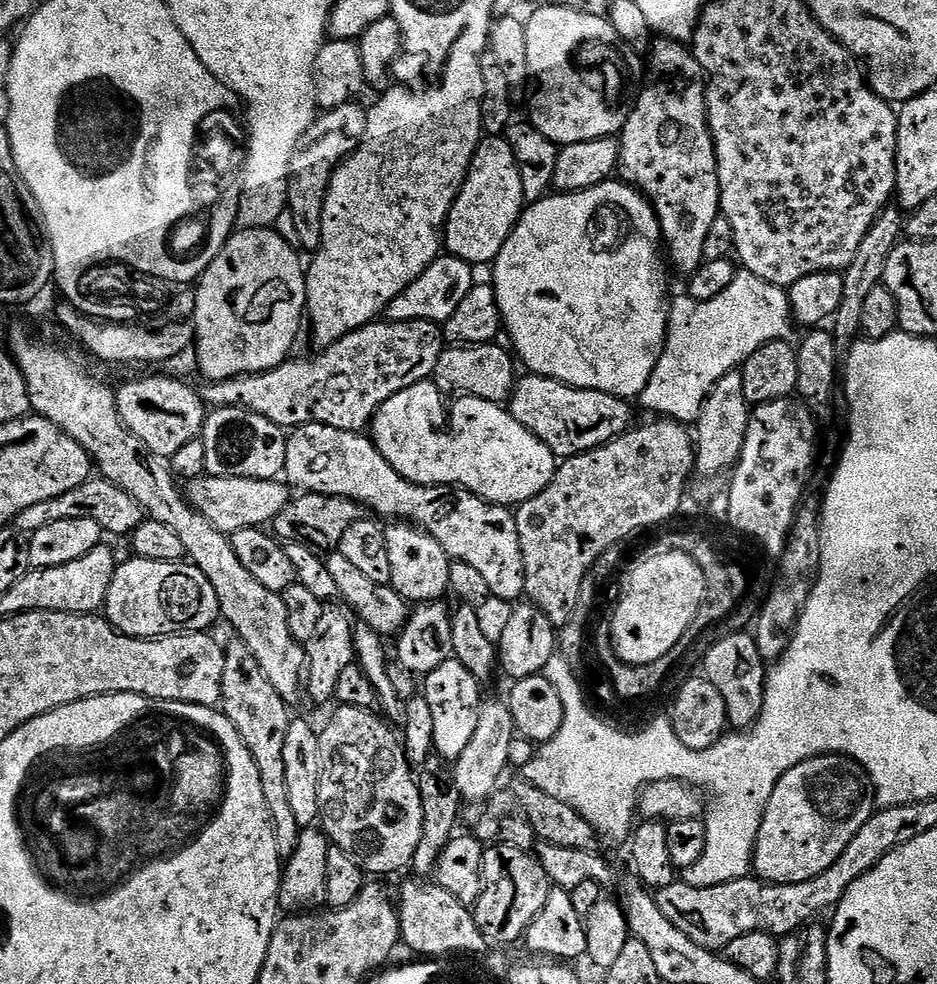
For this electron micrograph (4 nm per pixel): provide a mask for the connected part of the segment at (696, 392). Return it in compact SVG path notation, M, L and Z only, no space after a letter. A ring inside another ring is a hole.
M745 271L710 302L697 304L687 298L673 299L668 313L668 340L642 403L652 414L691 425L700 417L710 390L726 373L739 369L763 344L791 337L792 328L787 291Z

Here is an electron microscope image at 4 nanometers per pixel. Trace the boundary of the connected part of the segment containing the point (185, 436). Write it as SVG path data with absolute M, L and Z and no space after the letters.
M144 376L119 385L118 399L122 422L154 454L171 458L203 433L206 405L201 393L172 376Z

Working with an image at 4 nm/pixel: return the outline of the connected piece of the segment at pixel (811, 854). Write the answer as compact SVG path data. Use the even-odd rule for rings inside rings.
M839 754L811 756L798 766L786 770L770 794L770 802L762 814L762 826L756 835L756 852L752 856L752 866L759 879L770 884L797 884L818 878L838 858L842 850L854 842L854 834L866 826L874 811L874 793L868 779L868 771L857 760Z

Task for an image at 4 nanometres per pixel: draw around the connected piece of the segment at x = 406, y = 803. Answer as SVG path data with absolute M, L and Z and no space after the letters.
M352 705L340 706L337 709L337 712L329 718L324 732L322 728L319 733L324 777L320 779L320 818L318 824L329 841L335 847L341 848L369 877L384 878L380 876L388 876L391 872L400 872L404 867L407 869L414 858L414 850L418 850L418 838L422 838L422 794L420 793L418 776L417 773L412 773L415 771L413 765L408 762L408 755L404 752L401 737L397 733L396 736L392 733L392 728L388 725L391 723L383 715L377 714L375 716L376 712L371 708L359 708Z

